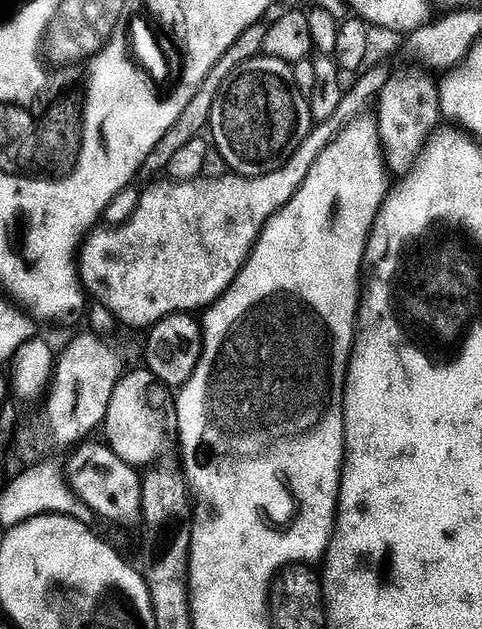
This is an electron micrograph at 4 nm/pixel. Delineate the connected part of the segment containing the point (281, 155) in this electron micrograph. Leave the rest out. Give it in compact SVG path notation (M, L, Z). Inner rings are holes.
M263 53L241 63L240 67L230 73L221 91L216 94L214 109L208 118L208 127L212 131L211 142L225 158L229 172L249 177L276 171L287 163L297 143L307 137L313 126L309 100L296 87L291 66Z

